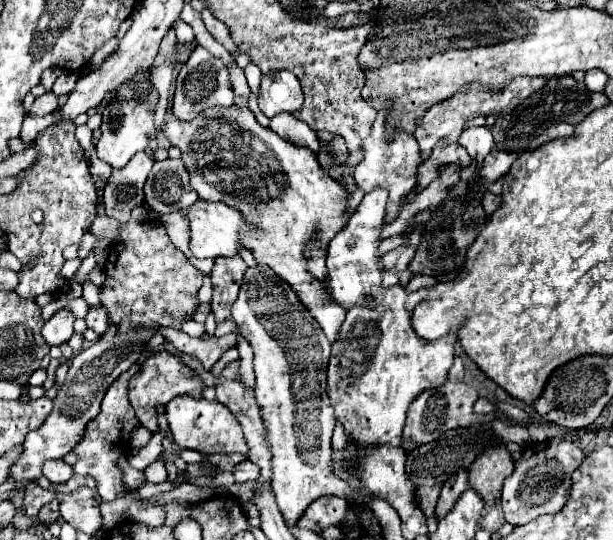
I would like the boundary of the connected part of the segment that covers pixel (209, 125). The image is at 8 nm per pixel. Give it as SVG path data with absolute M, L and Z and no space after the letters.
M238 106L208 108L204 110L204 114L198 114L190 122L182 122L172 116L164 124L162 132L170 140L172 146L180 148L182 162L188 168L192 188L198 192L202 200L220 200L240 210L244 220L252 228L256 226L256 220L258 220L264 232L256 234L248 230L248 234L242 234L242 246L248 248L260 264L270 266L284 282L292 286L300 302L306 306L306 310L316 318L316 322L324 330L326 338L334 342L346 318L348 308L344 308L332 298L328 280L320 280L308 272L308 258L304 256L304 252L310 242L328 244L334 238L334 234L338 234L344 228L344 224L350 220L352 212L348 210L346 190L340 184L336 184L328 174L324 174L312 150L292 146L292 142L286 142L284 138L274 134L270 128L260 126L248 108L238 108Z

